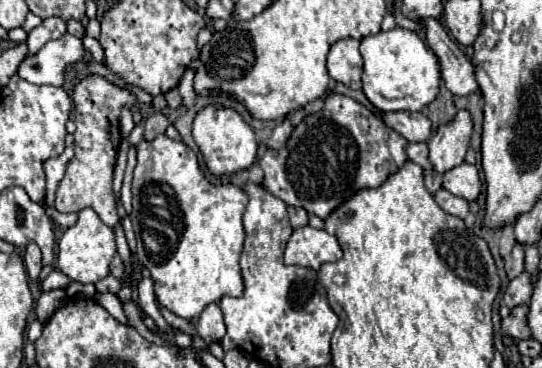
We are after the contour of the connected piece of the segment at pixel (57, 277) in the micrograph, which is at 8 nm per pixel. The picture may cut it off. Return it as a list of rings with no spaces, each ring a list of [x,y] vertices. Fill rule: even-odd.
[[[52,270],[50,276],[46,278],[46,286],[42,286],[42,290],[52,290],[52,288],[68,288],[72,280],[66,278],[66,274],[62,274],[60,270]]]

